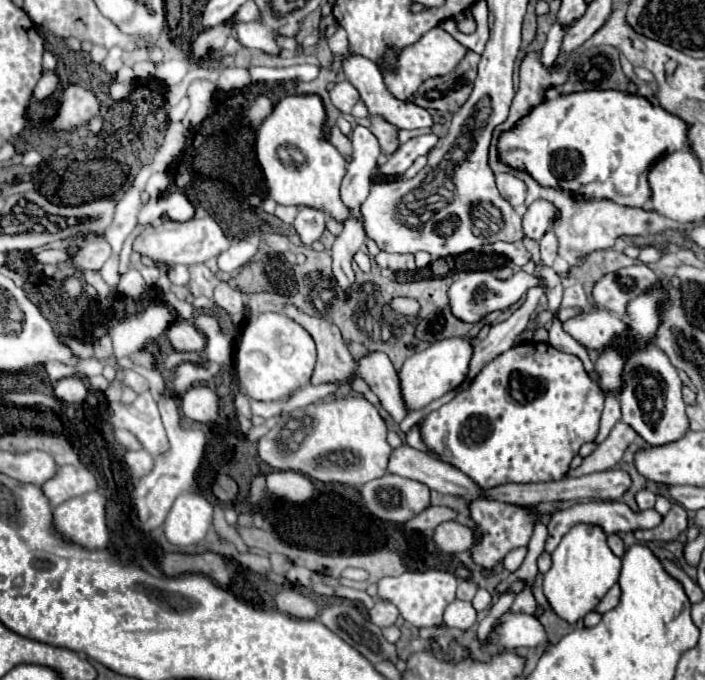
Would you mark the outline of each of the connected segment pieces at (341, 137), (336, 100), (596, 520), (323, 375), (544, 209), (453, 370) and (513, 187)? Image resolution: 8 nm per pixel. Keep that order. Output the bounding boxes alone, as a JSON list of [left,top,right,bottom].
[[331,126,351,156],[331,80,359,114],[545,502,663,550],[285,306,355,382],[523,200,559,240],[397,338,471,412],[495,174,525,208]]

